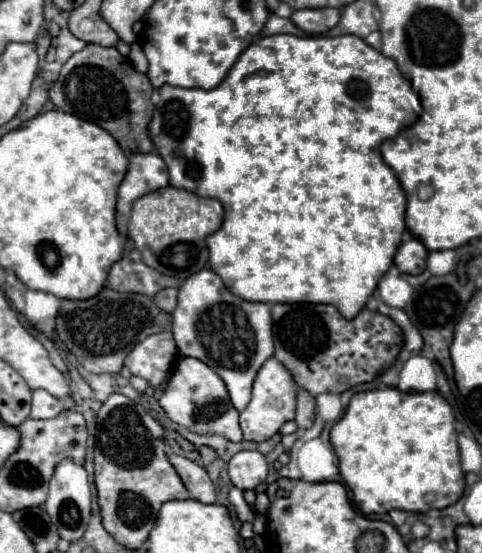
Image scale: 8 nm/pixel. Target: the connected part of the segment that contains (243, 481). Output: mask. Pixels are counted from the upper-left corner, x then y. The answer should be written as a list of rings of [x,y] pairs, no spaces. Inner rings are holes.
[[[239,451],[229,461],[229,477],[239,489],[255,489],[267,479],[267,461],[259,451]]]

